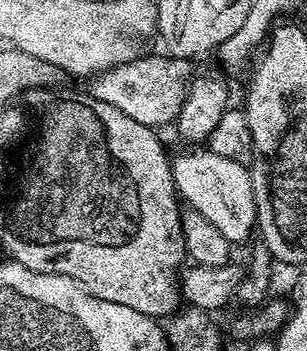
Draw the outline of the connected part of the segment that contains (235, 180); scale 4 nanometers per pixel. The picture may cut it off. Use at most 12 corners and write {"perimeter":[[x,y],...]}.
{"perimeter":[[209,148],[171,159],[177,195],[233,244],[253,237],[252,171]]}

